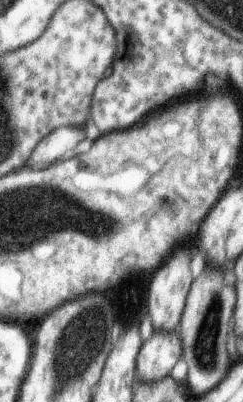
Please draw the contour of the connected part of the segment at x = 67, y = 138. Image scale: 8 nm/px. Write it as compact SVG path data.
M66 126L48 136L42 146L34 152L34 160L28 168L40 168L66 161L79 152L80 144L84 142L86 127Z

